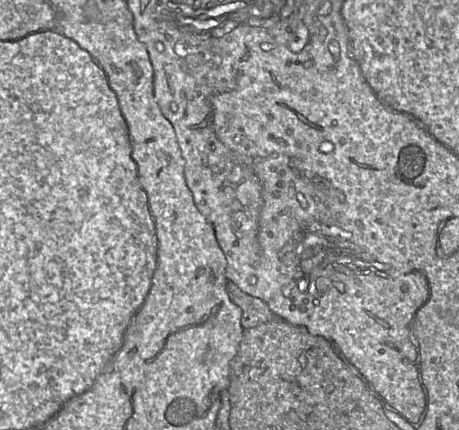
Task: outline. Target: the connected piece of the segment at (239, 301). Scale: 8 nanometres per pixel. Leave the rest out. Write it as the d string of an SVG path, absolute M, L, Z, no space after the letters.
M228 279L226 290L230 300L242 310L241 324L244 330L269 322L274 318L274 313L264 301L243 292Z

